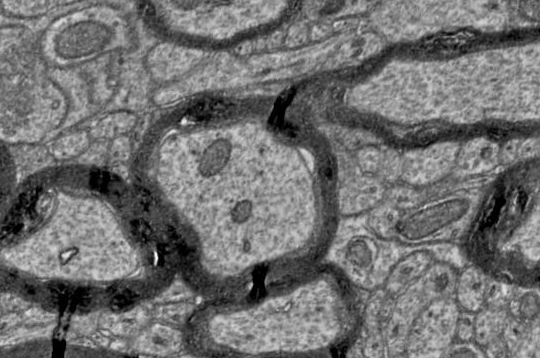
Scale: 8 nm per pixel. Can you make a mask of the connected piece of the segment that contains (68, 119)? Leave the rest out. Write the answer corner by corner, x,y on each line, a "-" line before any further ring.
106,52
78,65
68,67
48,66
47,76
56,84
68,99
68,110
59,126
49,130
41,139
41,144
50,144
63,131
97,113
113,97
115,88
108,85
112,53

